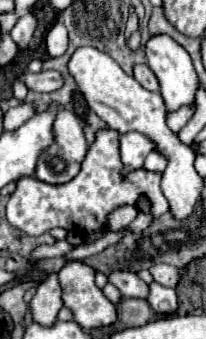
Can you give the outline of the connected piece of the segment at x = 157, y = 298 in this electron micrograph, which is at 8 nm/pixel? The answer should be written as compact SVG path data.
M152 281L152 283L148 285L148 289L150 289L150 293L148 293L148 299L146 299L146 301L150 303L150 307L152 307L156 313L166 315L166 313L174 313L174 311L176 311L178 299L176 299L176 291L174 291L174 289L164 287L164 285L156 283L156 281Z

